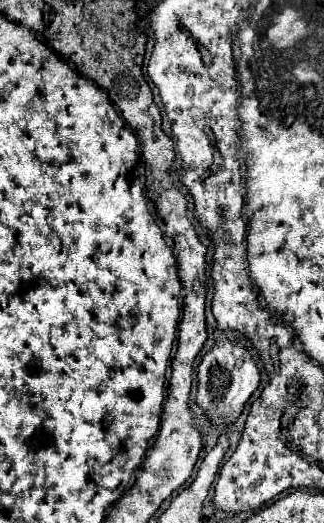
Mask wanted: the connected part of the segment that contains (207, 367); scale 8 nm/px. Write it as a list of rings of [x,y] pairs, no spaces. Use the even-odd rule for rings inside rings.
[[[223,340],[217,342],[201,360],[197,368],[199,378],[199,390],[197,390],[197,404],[205,410],[205,416],[211,422],[233,422],[239,418],[245,402],[251,398],[251,394],[257,390],[261,374],[257,368],[255,358],[251,356],[249,348],[241,346],[239,342]]]

